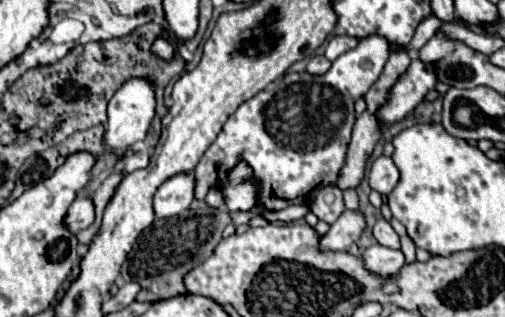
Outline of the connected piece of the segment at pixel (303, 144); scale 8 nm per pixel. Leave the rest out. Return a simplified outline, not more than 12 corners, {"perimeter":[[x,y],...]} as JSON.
{"perimeter":[[389,42],[243,102],[193,172],[195,198],[239,162],[265,210],[337,180],[355,98]]}

